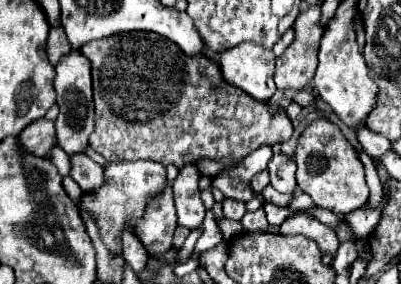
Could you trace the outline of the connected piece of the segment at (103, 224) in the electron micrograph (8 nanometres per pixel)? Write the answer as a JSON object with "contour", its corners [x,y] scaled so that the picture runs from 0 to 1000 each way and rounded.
{"contour":[[[342,560],[342,567],[272,567],[262,588],[262,623],[257,651],[237,673],[207,680],[197,701],[197,729],[232,757],[247,827],[267,884],[287,905],[307,898],[307,820],[322,806],[337,827],[342,785],[357,771],[367,715],[397,687],[406,687],[411,658],[421,651],[411,588],[392,567],[372,560]]]}

